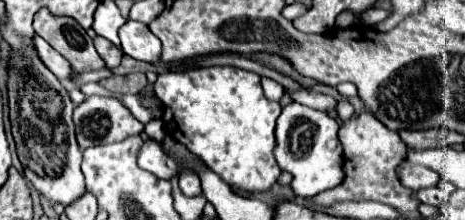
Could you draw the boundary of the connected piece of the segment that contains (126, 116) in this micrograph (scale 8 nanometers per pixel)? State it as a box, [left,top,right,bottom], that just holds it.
[73,96,145,150]

